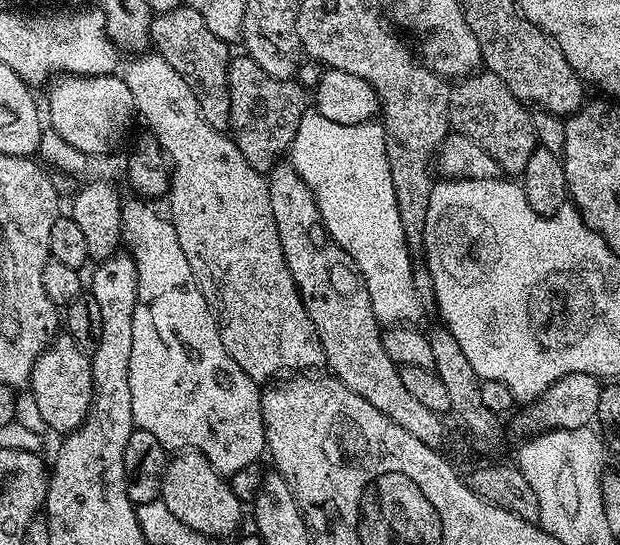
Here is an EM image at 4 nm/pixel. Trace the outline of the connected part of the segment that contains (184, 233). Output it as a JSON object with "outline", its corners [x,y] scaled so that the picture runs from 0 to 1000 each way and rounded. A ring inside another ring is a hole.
{"outline":[[[235,95],[227,103],[211,105],[208,110],[211,114],[203,121],[200,145],[208,167],[213,169],[221,215],[224,218],[229,215],[235,222],[235,231],[242,237],[237,240],[258,264],[263,283],[268,284],[274,316],[274,345],[271,350],[271,365],[274,363],[273,404],[284,418],[284,440],[290,440],[290,455],[310,492],[310,506],[316,506],[316,521],[323,528],[329,550],[335,550],[339,569],[345,576],[348,589],[352,589],[355,624],[361,631],[368,653],[374,653],[374,661],[381,661],[381,668],[387,677],[418,705],[434,703],[437,697],[460,688],[455,686],[460,679],[474,679],[468,683],[500,683],[518,673],[526,661],[523,639],[516,631],[516,617],[510,617],[510,602],[503,594],[503,587],[497,587],[497,572],[490,565],[484,536],[471,514],[471,499],[465,499],[465,484],[458,477],[458,455],[452,455],[452,426],[445,426],[445,396],[439,396],[439,367],[435,365],[435,338],[431,321],[413,316],[413,308],[406,308],[406,301],[400,301],[400,294],[394,294],[387,272],[369,244],[342,235],[342,228],[335,228],[329,206],[323,206],[323,191],[316,191],[316,176],[310,176],[310,161],[303,161],[303,154],[297,154],[297,139],[290,139],[290,132],[284,132],[284,125],[277,125],[277,117],[271,117],[271,110],[265,110],[253,95]]]}

